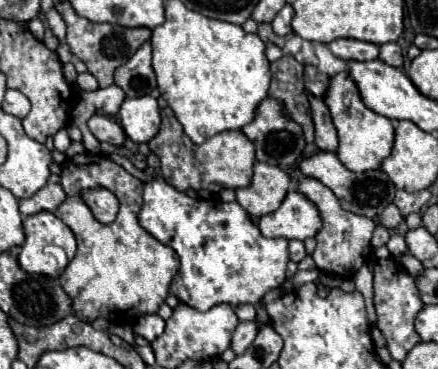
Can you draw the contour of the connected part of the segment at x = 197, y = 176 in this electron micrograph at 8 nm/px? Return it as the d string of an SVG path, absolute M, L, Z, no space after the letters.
M163 108L161 110L161 128L149 140L149 148L161 160L161 176L179 190L187 190L187 188L201 190L203 188L203 190L219 192L223 188L237 190L237 188L247 188L247 184L251 184L255 148L241 130L221 132L221 134L205 140L201 146L197 146L183 132L173 110Z

